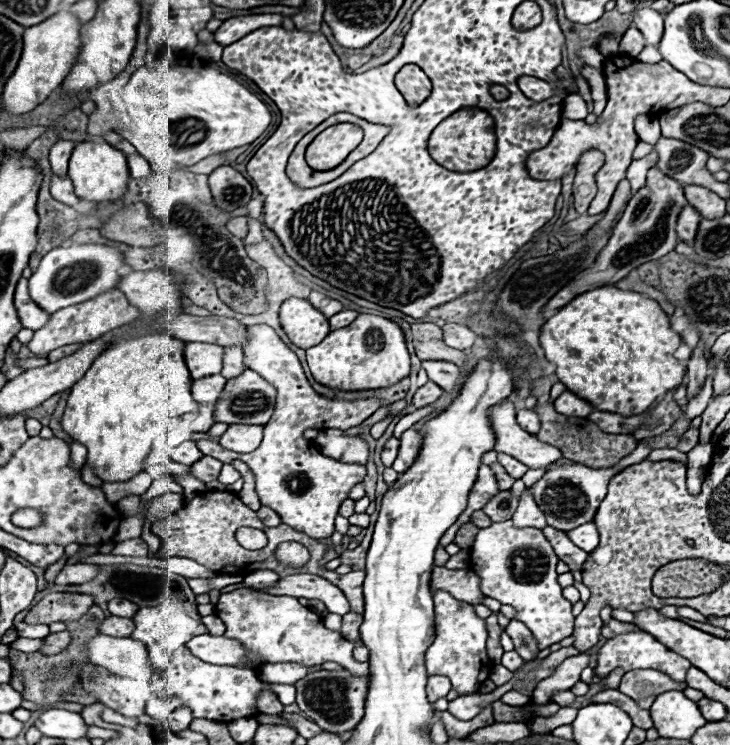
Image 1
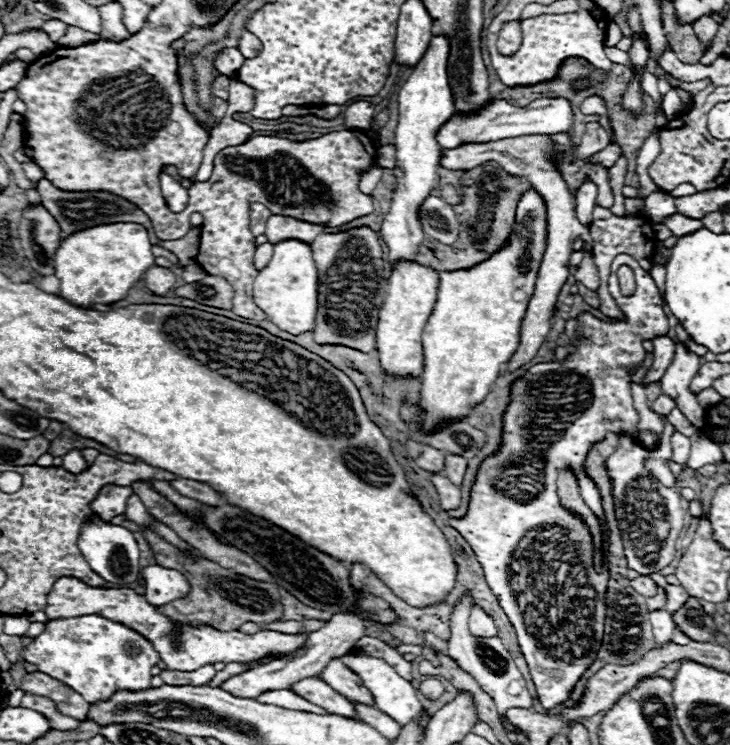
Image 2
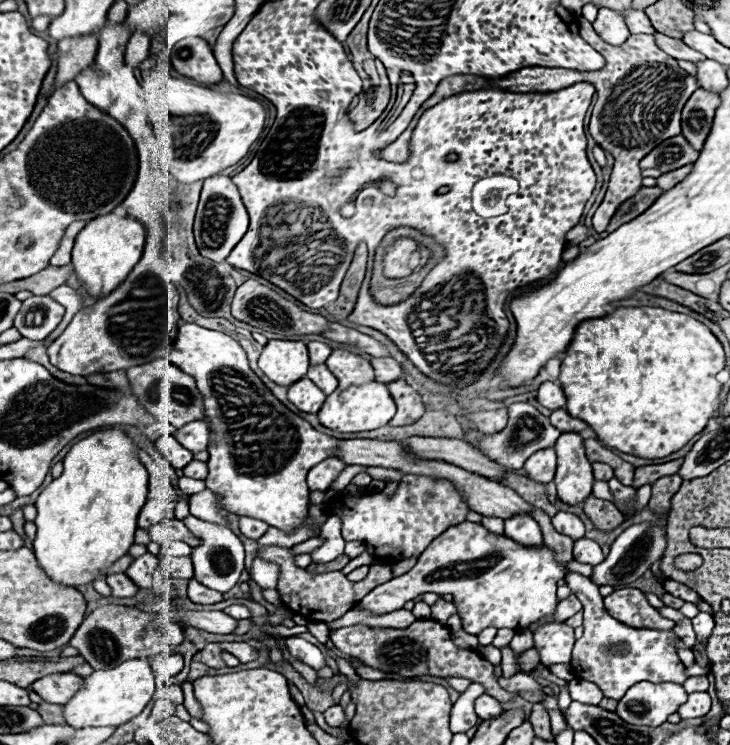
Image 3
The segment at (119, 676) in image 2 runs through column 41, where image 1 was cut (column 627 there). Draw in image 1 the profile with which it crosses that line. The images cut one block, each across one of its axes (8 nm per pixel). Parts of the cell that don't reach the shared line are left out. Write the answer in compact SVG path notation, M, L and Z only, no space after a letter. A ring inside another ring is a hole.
M630 632L630 634L622 634L616 636L612 640L608 640L600 650L598 650L598 666L596 666L596 676L604 678L608 676L614 668L624 668L628 670L638 670L638 668L654 668L654 670L662 670L668 676L676 678L678 682L684 682L686 672L690 668L690 662L686 658L682 658L680 654L668 650L662 642L658 642L654 636L650 636L648 632Z

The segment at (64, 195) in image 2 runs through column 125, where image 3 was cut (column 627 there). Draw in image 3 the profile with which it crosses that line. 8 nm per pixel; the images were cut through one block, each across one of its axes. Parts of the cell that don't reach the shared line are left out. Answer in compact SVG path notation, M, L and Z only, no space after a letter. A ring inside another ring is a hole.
M642 188L642 190L638 190L632 198L628 198L626 202L622 202L620 204L620 208L616 210L616 214L612 216L612 220L610 220L610 224L608 224L608 228L606 228L606 232L612 232L612 230L616 230L618 226L622 226L624 222L630 222L632 218L636 218L638 214L642 214L644 210L648 210L648 206L652 206L652 202L656 202L656 198L662 194L662 190L660 188Z

